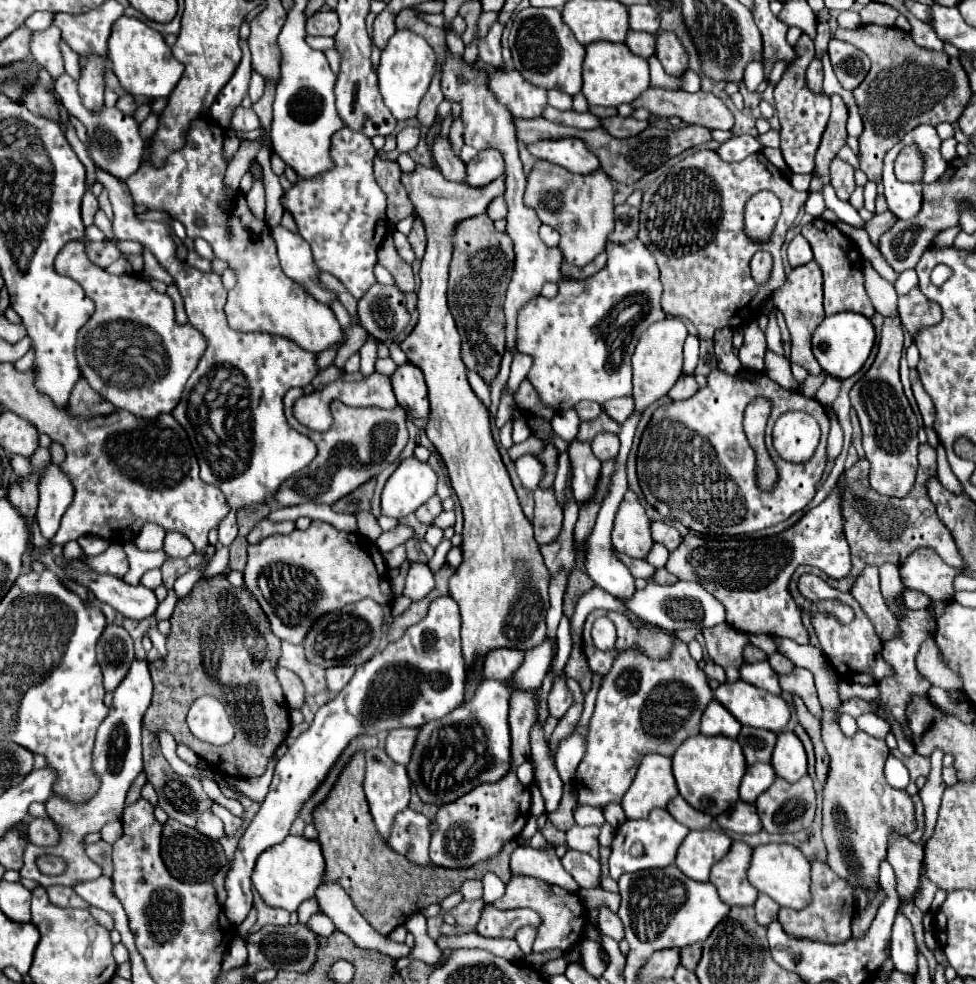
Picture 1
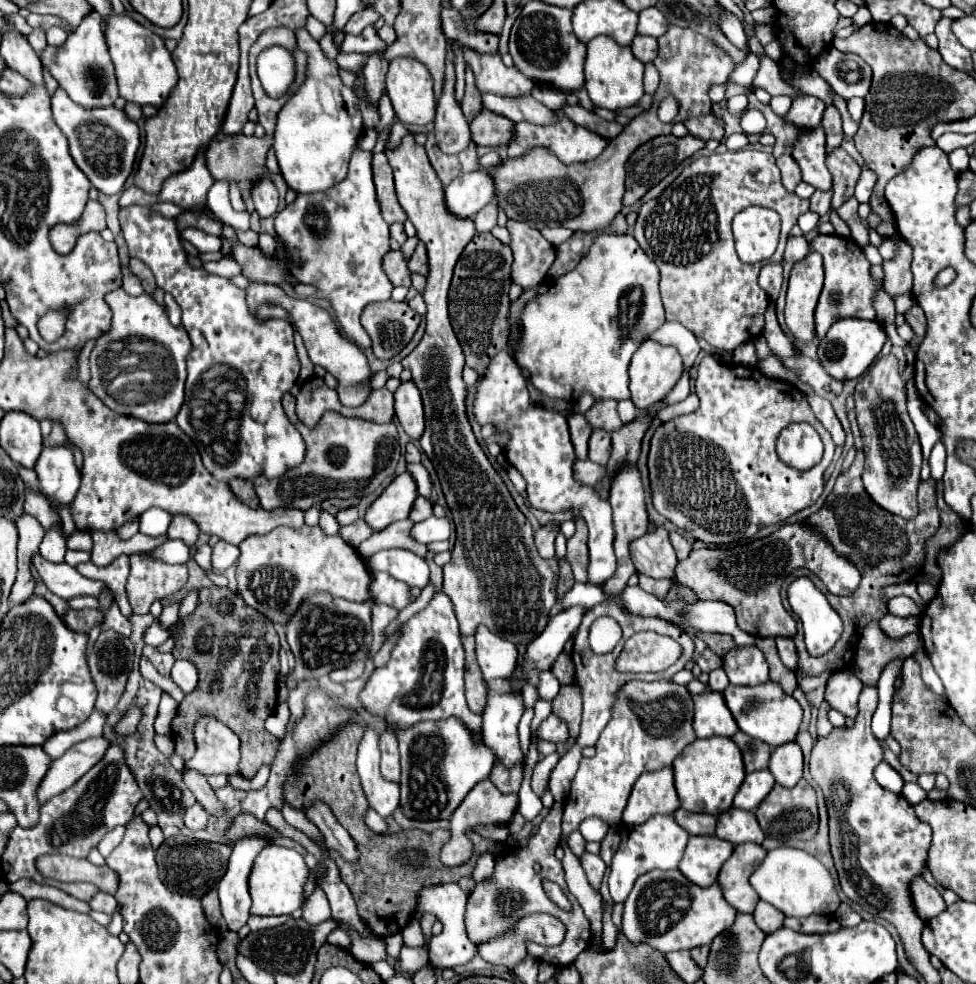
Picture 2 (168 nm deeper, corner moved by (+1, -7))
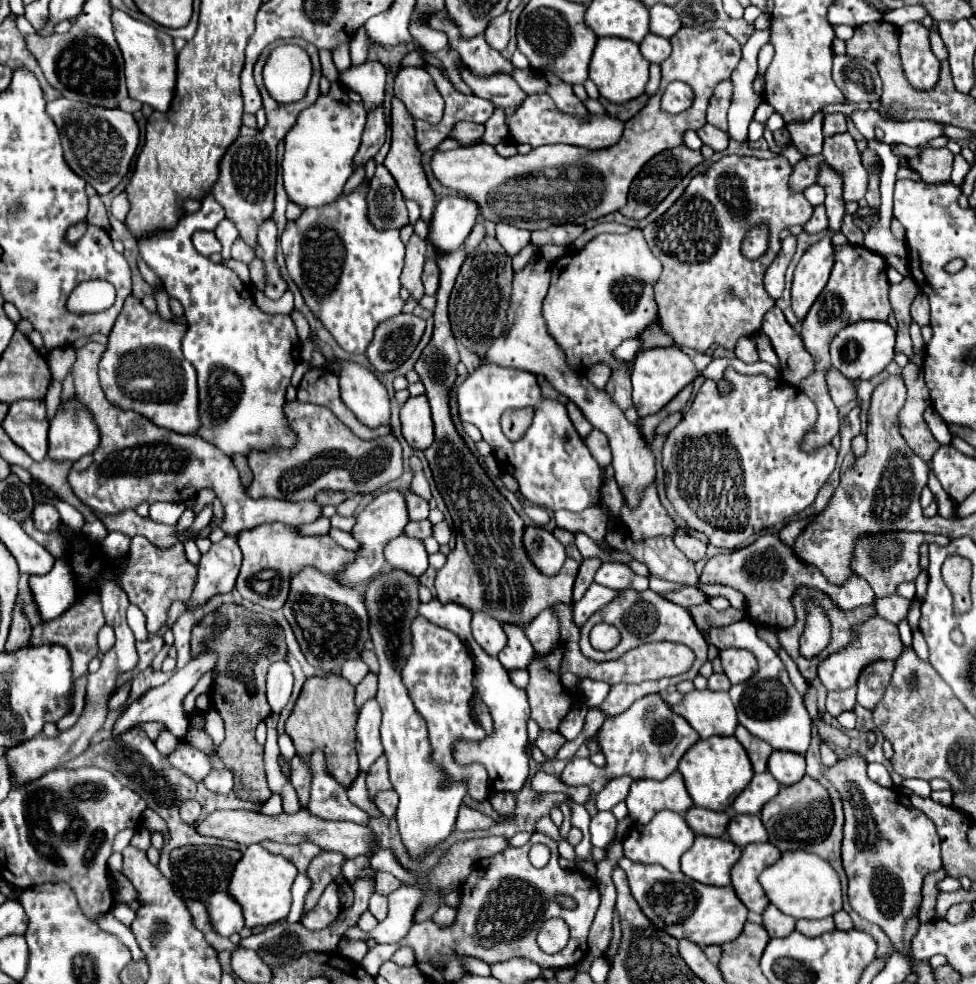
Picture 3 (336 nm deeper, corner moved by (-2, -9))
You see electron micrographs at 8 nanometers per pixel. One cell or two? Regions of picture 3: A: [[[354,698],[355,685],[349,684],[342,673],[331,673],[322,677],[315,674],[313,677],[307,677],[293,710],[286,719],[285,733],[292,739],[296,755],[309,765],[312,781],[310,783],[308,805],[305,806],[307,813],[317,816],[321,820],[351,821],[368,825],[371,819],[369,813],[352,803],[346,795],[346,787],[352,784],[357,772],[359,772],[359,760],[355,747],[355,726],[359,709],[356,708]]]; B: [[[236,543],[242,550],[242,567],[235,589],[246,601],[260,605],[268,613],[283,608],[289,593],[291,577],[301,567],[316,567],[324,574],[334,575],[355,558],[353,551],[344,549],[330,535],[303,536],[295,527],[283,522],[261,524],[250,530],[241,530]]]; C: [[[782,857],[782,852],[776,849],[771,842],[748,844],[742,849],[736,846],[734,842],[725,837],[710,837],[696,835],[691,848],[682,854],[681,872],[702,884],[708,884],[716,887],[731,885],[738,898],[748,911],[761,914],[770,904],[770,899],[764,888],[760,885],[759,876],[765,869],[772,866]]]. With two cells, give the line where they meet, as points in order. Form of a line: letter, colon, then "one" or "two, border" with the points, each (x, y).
A: two, border (308, 763), (308, 756), (315, 749), (319, 748), (324, 754), (327, 770), (345, 787)
B: one
C: two, border (742, 849), (738, 860), (730, 871), (731, 884)

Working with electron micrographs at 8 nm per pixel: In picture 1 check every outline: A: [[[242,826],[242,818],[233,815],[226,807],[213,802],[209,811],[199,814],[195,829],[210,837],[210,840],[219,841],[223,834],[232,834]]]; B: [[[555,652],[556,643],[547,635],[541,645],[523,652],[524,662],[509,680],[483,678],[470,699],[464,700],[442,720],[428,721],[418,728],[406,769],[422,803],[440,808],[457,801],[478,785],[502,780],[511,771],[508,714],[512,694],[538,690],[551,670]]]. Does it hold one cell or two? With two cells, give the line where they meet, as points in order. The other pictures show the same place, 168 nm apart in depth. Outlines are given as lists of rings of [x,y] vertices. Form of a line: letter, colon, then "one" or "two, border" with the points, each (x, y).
A: two, border (209, 811), (221, 821), (225, 833)
B: one

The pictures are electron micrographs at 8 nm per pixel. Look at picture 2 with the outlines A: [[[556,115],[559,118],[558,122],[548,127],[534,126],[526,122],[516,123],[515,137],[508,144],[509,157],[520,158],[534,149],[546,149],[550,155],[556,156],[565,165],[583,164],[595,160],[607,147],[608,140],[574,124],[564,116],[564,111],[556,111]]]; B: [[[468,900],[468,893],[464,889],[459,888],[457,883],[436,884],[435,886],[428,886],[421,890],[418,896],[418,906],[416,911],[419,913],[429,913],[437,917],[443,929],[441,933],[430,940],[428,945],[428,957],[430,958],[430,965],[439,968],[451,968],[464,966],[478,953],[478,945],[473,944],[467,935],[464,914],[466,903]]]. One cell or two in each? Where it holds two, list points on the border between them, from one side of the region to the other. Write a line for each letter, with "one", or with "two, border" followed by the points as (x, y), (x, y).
A: one
B: one

